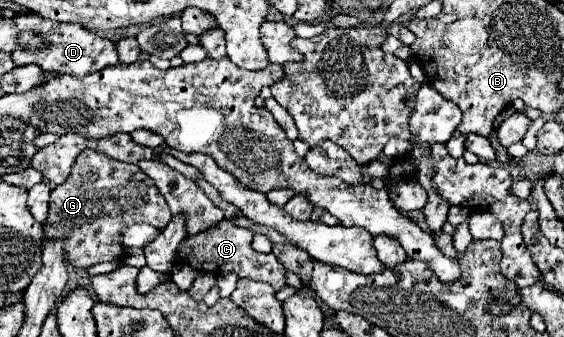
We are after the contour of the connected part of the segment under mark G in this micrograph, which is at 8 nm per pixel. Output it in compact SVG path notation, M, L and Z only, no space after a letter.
M84 150L72 170L70 178L66 178L64 184L58 184L52 194L50 194L50 212L44 222L44 236L48 238L66 238L66 256L72 262L72 266L78 268L88 268L98 262L122 262L126 258L126 248L122 246L122 230L136 224L136 222L146 222L156 228L164 228L170 222L172 214L166 206L166 200L162 194L158 194L158 188L142 170L138 170L136 164L126 164L112 160L100 152L94 150Z

